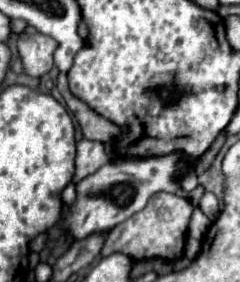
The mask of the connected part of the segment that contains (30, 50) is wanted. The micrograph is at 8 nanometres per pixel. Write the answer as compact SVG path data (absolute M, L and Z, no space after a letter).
M22 33L16 47L26 75L40 77L54 67L52 53L56 49L56 41L52 41L52 37L42 33Z

